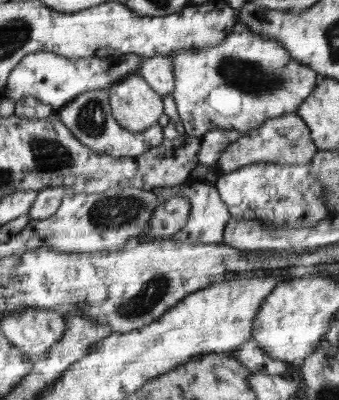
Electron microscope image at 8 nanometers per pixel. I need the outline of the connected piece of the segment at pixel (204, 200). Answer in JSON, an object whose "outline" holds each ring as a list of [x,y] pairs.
{"outline":[[[190,177],[180,187],[180,191],[191,199],[191,215],[170,239],[186,244],[222,243],[225,226],[233,216],[220,198],[218,189]]]}

